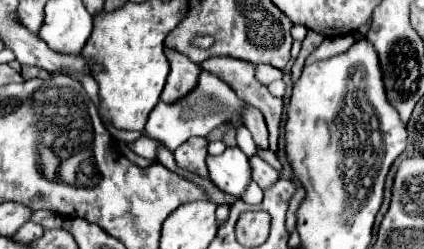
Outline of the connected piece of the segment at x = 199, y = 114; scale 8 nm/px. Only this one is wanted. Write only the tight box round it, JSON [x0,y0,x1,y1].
[145,71,267,149]

